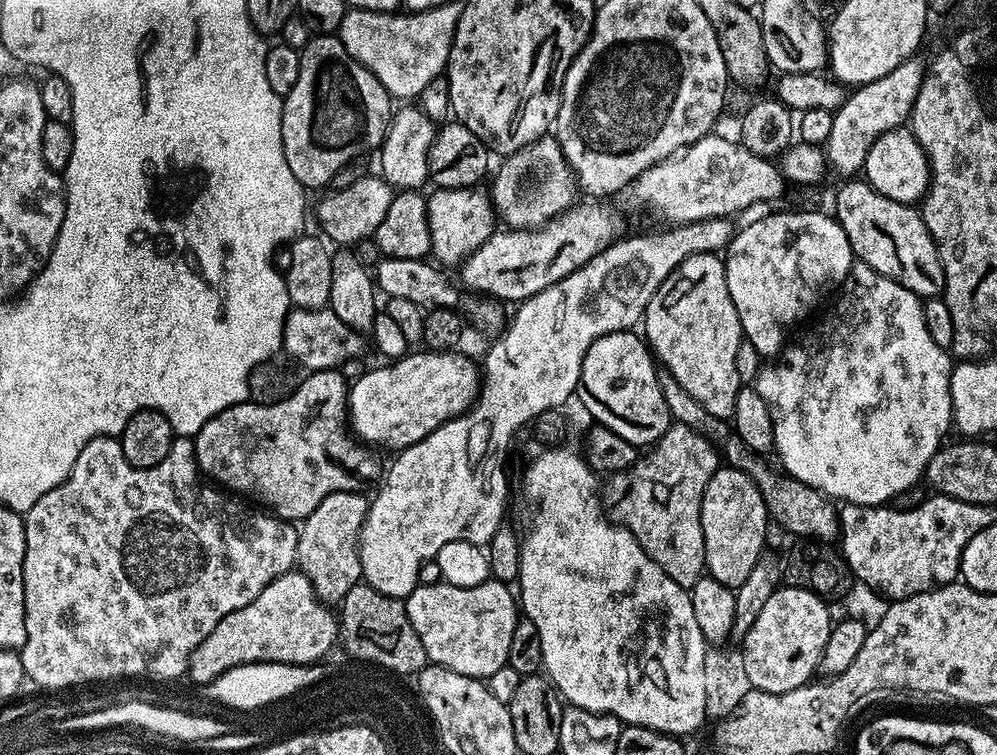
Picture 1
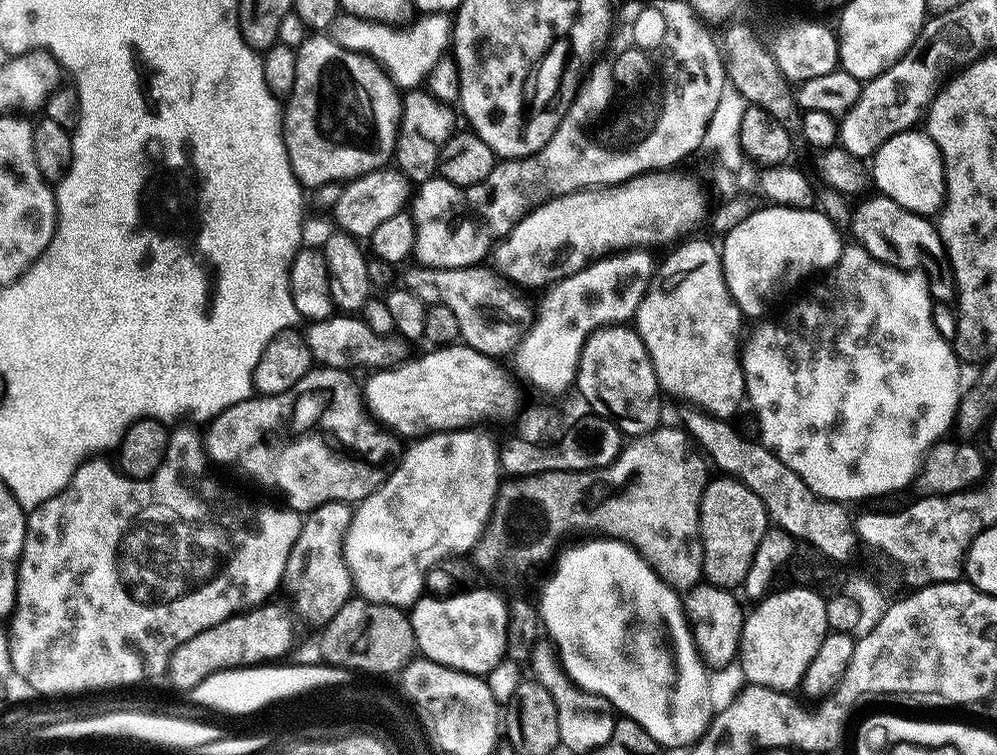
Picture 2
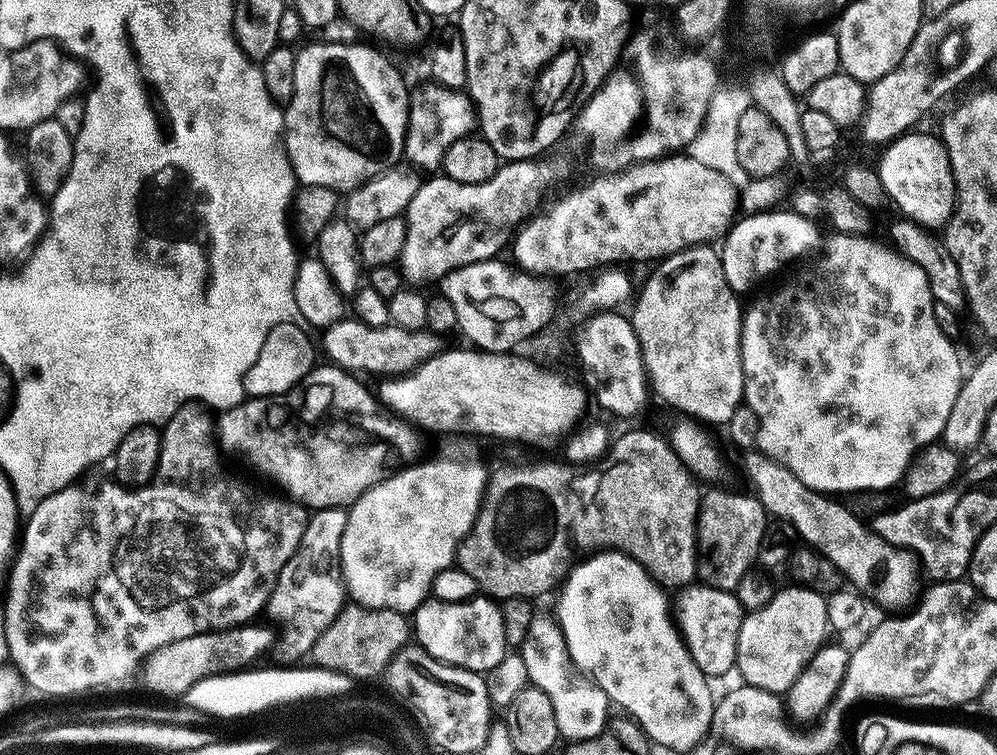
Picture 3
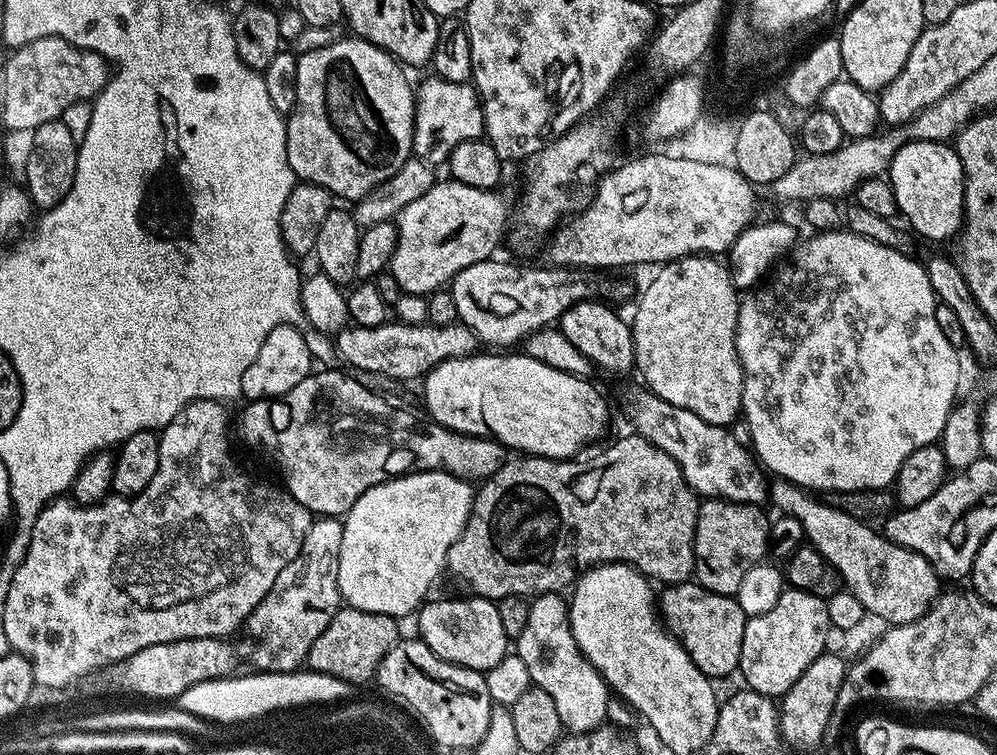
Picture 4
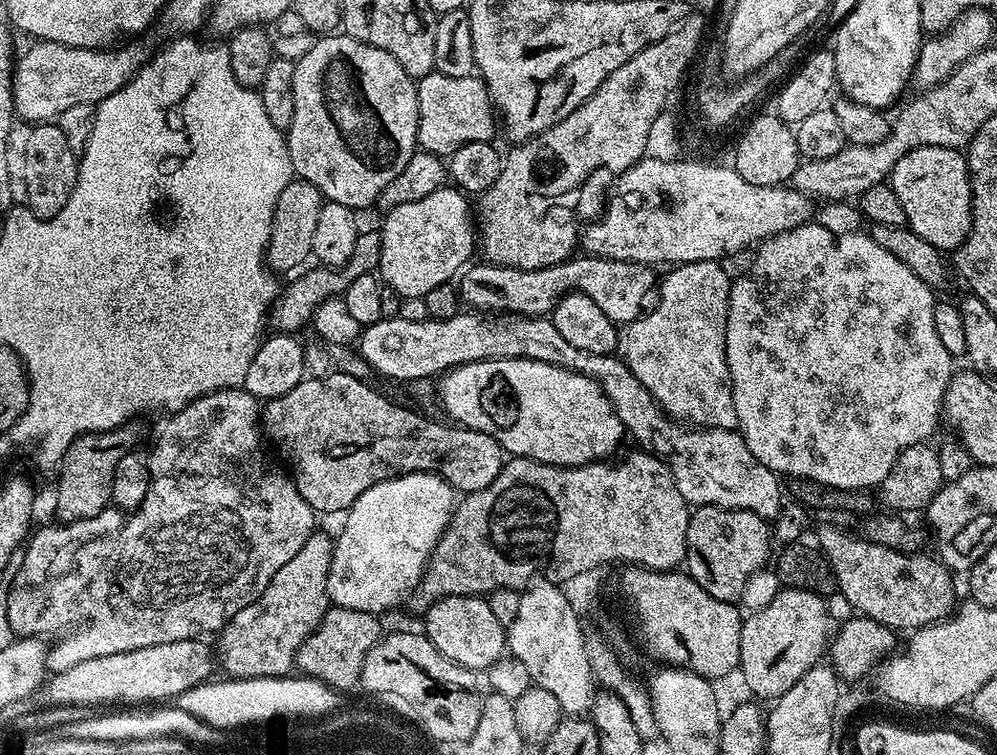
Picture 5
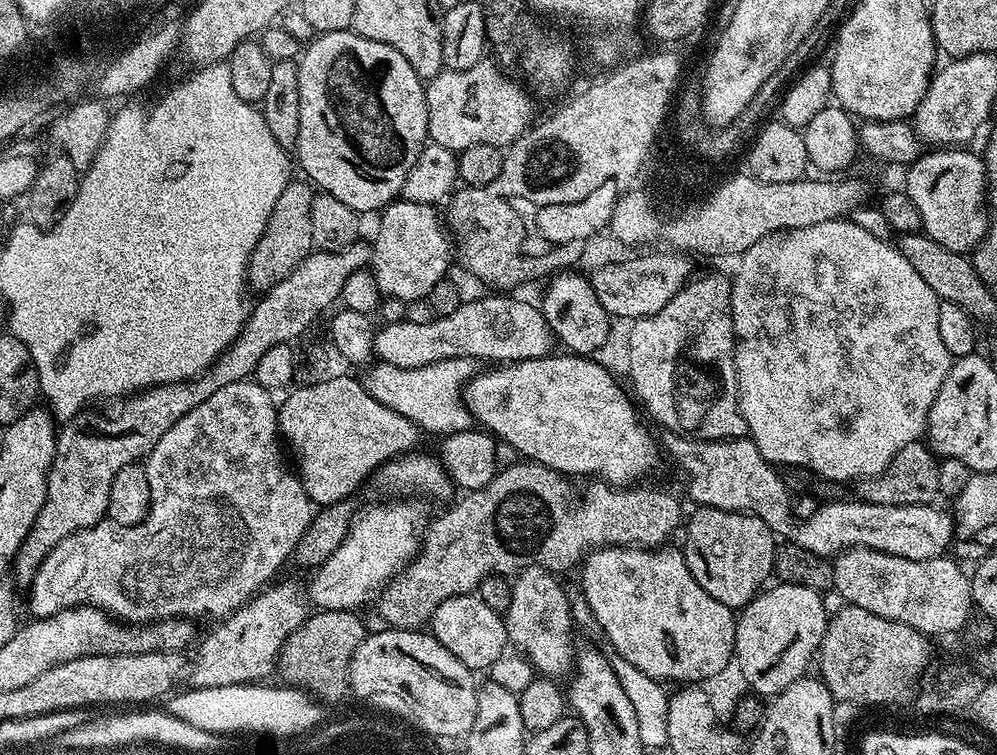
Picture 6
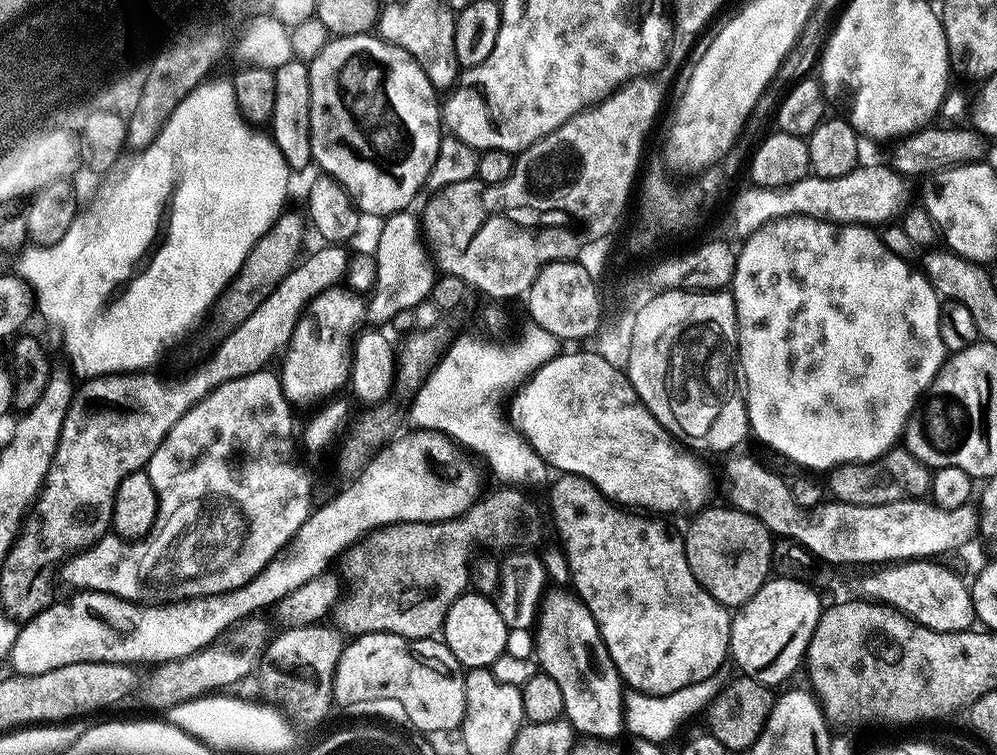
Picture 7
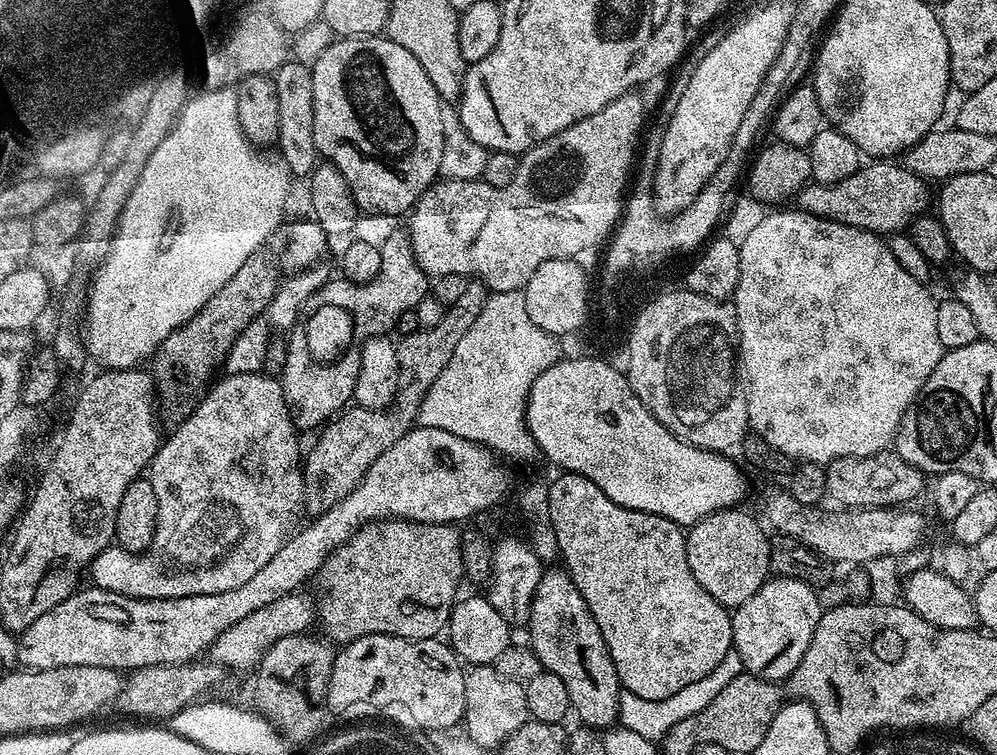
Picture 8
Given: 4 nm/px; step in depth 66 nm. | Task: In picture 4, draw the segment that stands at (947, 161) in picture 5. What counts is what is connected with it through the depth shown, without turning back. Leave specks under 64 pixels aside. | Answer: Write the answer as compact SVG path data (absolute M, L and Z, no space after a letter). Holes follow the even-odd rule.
M909 140L901 144L896 153L892 155L891 161L886 169L886 179L889 184L892 185L894 190L894 198L896 199L896 207L899 215L905 216L908 219L908 224L917 232L920 236L925 236L928 240L948 240L959 233L964 223L964 167L962 166L960 159L956 154L955 147L949 146L947 143L939 140Z

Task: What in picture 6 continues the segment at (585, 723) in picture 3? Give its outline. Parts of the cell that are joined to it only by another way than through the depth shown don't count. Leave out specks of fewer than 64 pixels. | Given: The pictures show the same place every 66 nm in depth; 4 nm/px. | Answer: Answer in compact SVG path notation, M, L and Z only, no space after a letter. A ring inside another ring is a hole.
M531 564L516 573L512 580L510 610L503 613L511 647L527 656L533 668L544 678L567 677L574 668L574 625L563 588L563 583L548 569Z

